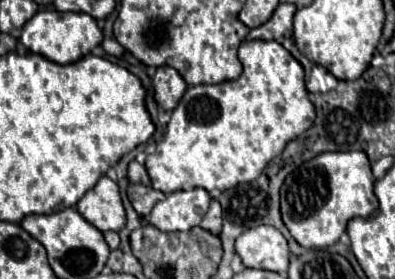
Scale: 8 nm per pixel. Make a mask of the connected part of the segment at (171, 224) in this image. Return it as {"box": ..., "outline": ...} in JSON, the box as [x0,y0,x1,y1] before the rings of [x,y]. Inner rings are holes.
{"box":[151,188,211,232],"outline":[[[193,188],[189,192],[177,190],[155,204],[151,212],[151,224],[163,232],[191,230],[193,226],[199,226],[209,202],[211,196],[205,188]]]}

